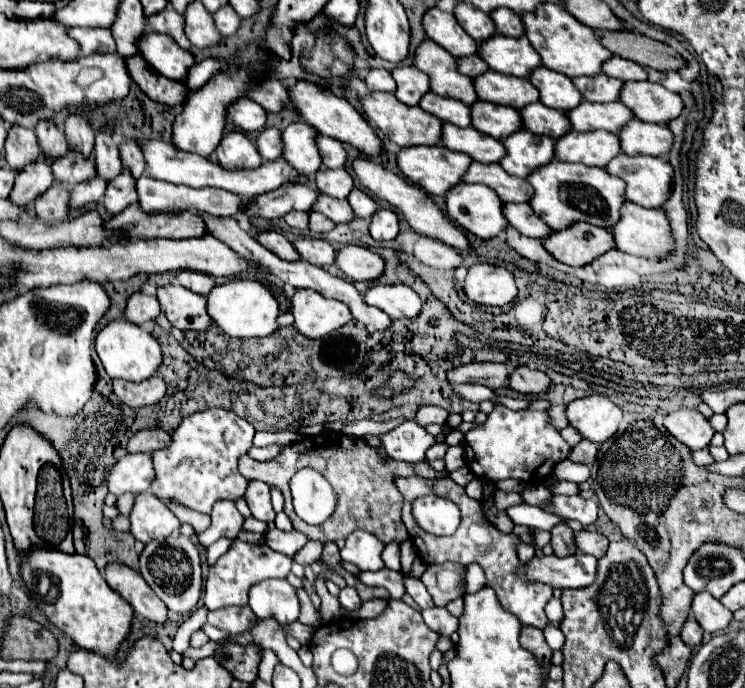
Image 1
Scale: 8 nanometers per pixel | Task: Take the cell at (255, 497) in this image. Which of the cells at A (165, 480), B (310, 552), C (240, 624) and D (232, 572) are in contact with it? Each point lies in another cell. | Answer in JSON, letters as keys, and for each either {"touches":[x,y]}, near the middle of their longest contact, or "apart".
{"A":{"touches":[247,488]},"B":"apart","C":"apart","D":"apart"}

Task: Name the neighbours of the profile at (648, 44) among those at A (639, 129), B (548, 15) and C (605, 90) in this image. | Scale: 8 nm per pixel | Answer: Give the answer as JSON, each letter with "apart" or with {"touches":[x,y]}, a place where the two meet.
{"A":"apart","B":{"touches":[604,45]},"C":"apart"}

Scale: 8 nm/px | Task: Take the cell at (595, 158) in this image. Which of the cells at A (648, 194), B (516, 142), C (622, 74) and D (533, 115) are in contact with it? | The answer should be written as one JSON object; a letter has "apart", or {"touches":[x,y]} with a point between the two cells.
{"A":{"touches":[612,159]},"B":{"touches":[554,149]},"C":"apart","D":{"touches":[564,135]}}

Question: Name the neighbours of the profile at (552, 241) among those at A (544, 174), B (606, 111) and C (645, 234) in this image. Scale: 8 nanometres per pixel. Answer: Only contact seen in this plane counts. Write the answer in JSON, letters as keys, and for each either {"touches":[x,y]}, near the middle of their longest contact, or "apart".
{"A":{"touches":[582,222]},"B":"apart","C":{"touches":[614,238]}}

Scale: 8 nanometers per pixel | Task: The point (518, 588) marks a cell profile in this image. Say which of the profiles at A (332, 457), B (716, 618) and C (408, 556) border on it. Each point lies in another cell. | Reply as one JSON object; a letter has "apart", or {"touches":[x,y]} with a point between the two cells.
{"A":{"touches":[401,511]},"B":"apart","C":{"touches":[414,546]}}

